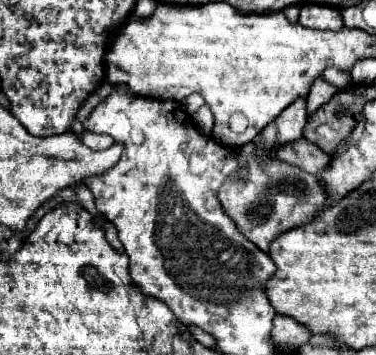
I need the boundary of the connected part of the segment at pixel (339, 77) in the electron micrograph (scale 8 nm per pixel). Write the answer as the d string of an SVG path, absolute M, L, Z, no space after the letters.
M326 69L324 73L324 81L332 83L336 89L348 89L352 85L352 77L350 73L344 73L344 71L338 71L338 69Z

